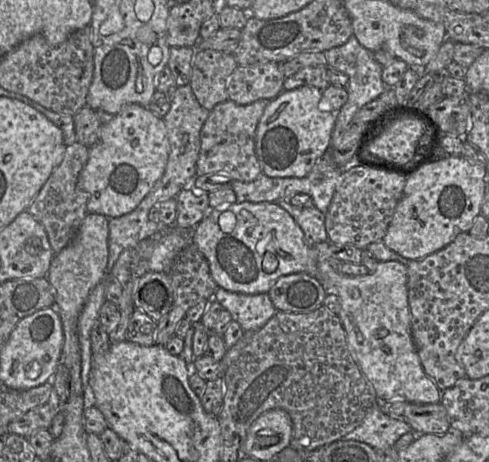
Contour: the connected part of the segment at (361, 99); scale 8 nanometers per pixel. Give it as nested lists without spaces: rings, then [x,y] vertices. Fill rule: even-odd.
[[[354,35],[345,44],[324,53],[327,66],[346,74],[349,78],[346,86],[348,98],[342,108],[336,112],[336,122],[331,136],[331,145],[336,145],[339,143],[339,136],[350,125],[355,113],[364,105],[379,97],[387,86],[382,81],[383,67],[374,58],[374,52],[364,48]]]

